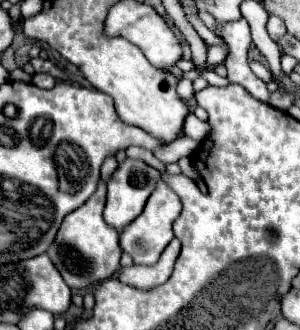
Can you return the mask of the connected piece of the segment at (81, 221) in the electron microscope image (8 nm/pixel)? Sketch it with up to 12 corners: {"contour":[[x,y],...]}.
{"contour":[[106,186],[64,218],[46,252],[74,290],[120,270]]}

